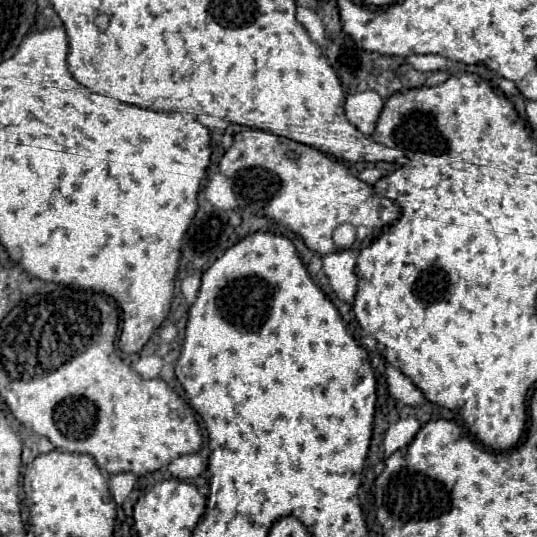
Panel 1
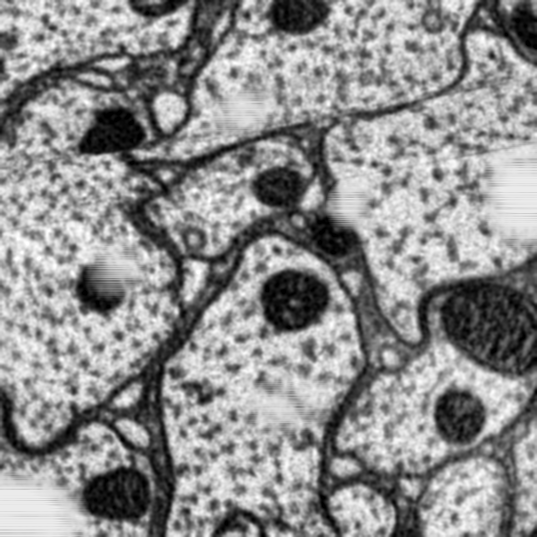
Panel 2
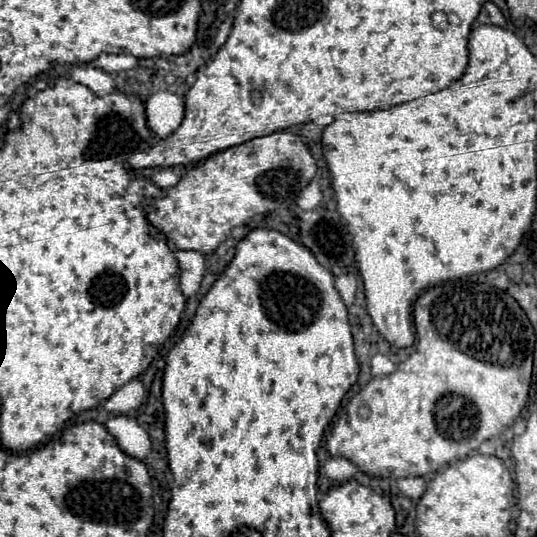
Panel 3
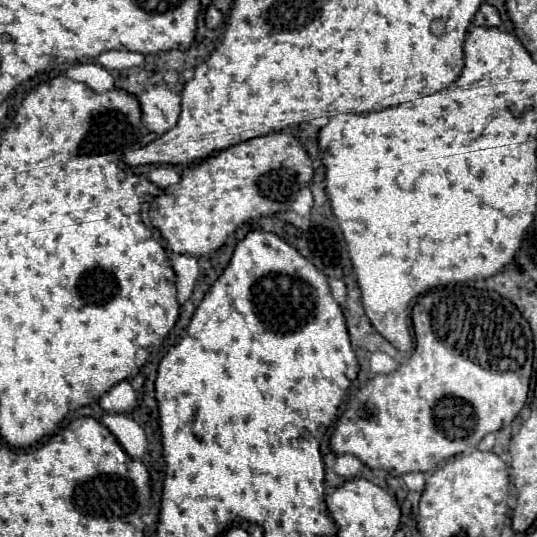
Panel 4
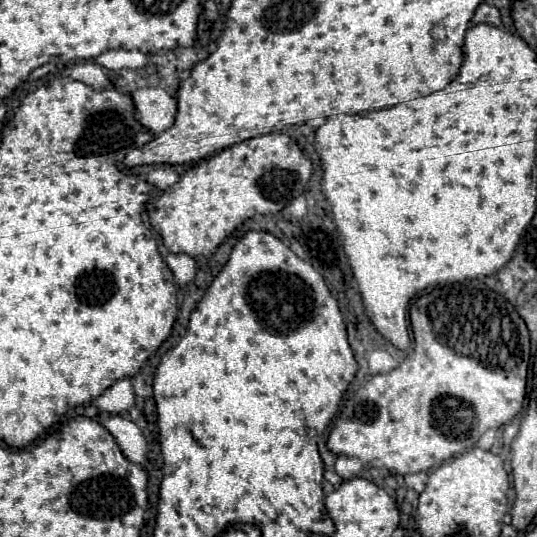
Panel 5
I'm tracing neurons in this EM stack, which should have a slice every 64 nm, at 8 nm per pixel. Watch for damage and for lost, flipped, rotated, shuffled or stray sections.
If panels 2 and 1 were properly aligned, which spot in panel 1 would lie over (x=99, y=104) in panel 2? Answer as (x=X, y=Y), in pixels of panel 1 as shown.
(x=436, y=103)

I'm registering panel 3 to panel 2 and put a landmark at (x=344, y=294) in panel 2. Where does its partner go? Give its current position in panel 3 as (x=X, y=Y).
(x=340, y=301)

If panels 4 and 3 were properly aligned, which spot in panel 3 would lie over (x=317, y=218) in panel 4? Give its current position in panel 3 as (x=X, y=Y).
(x=320, y=216)

